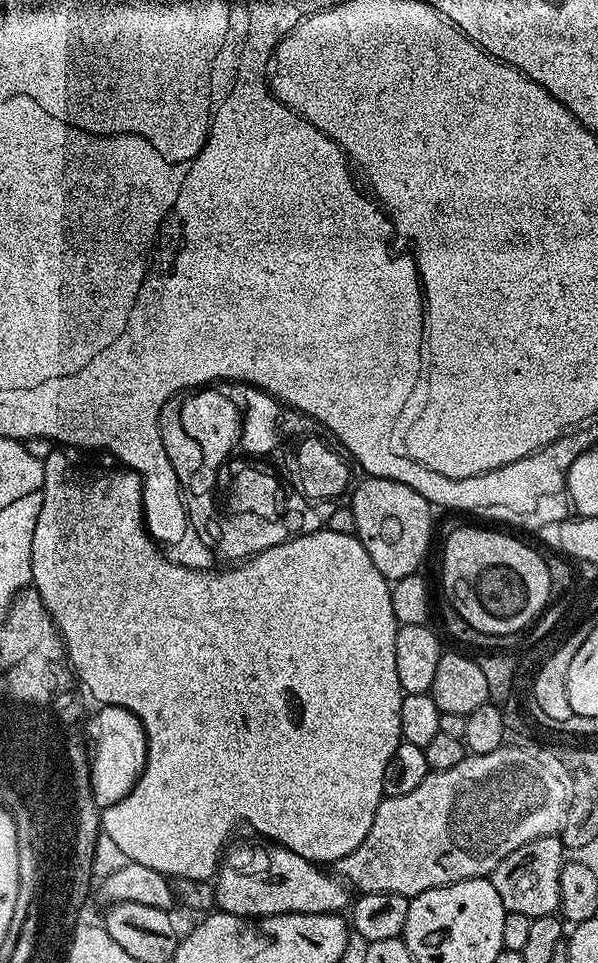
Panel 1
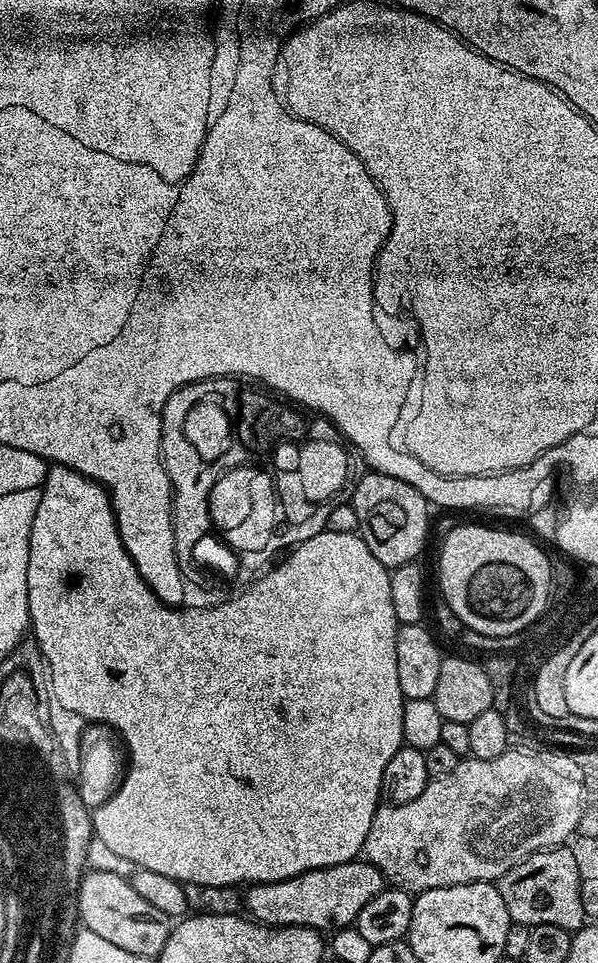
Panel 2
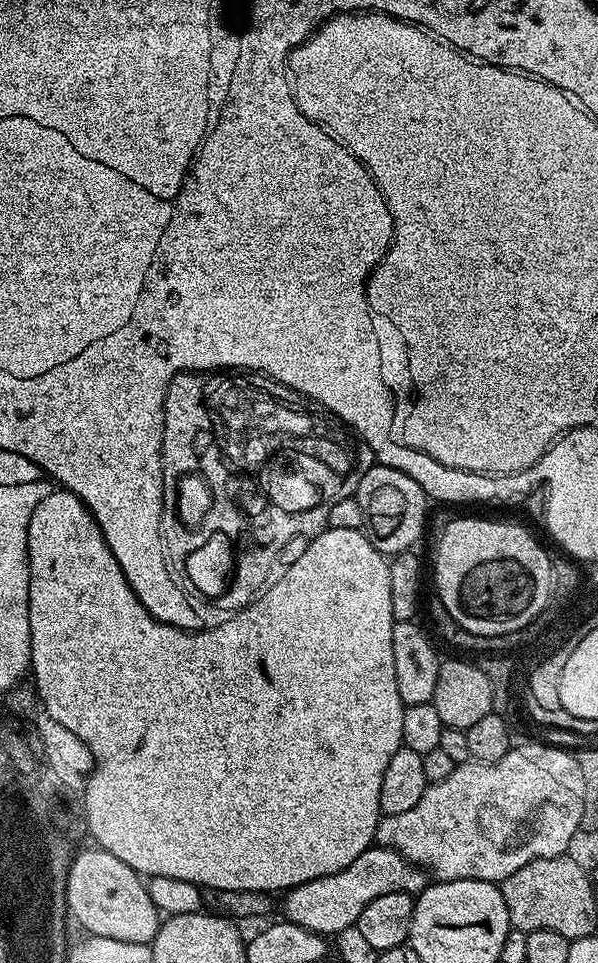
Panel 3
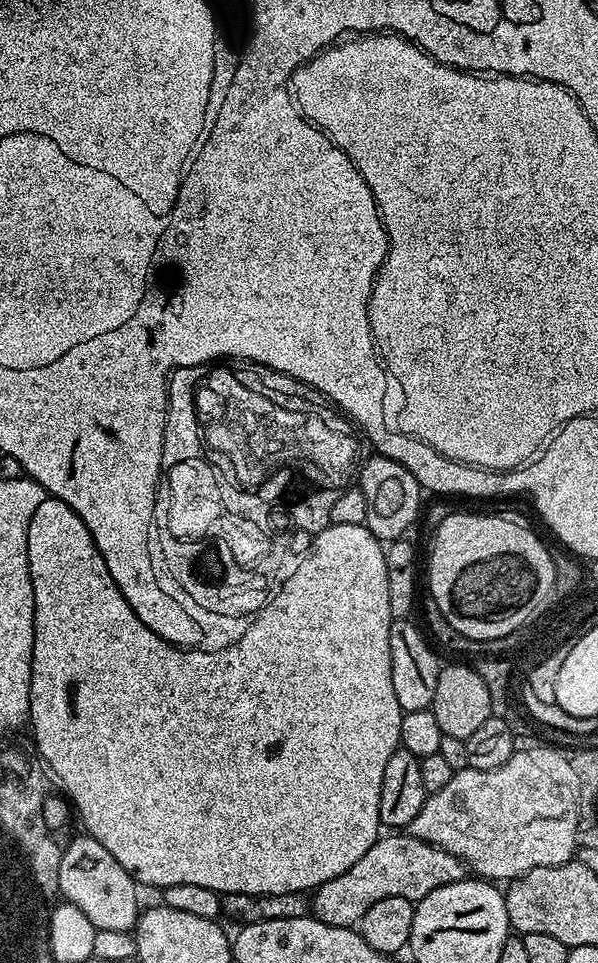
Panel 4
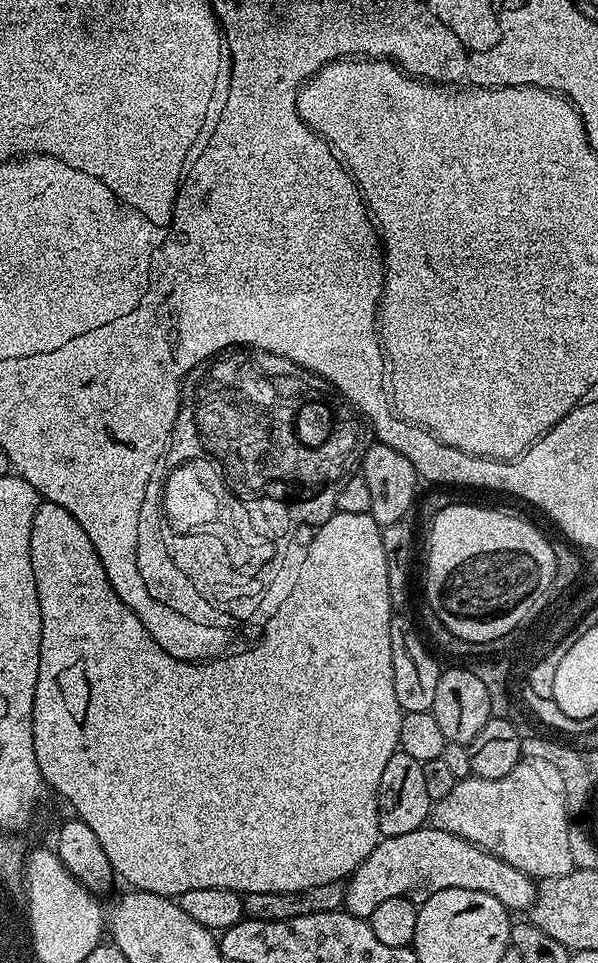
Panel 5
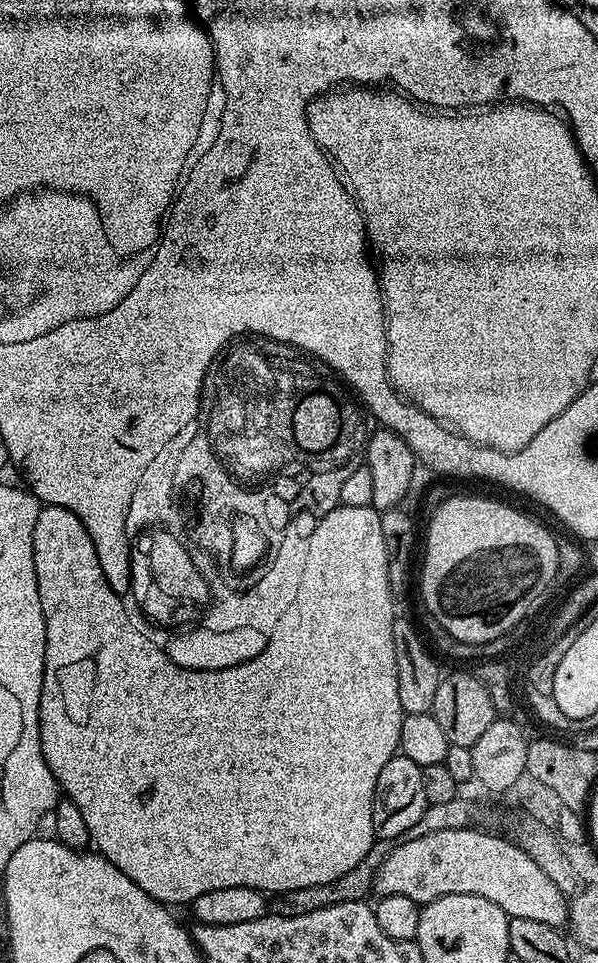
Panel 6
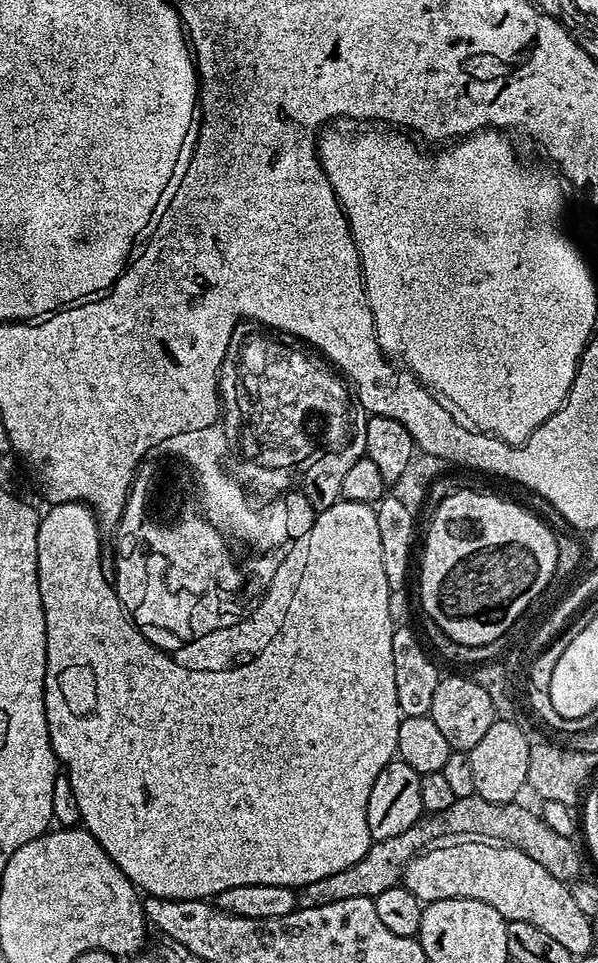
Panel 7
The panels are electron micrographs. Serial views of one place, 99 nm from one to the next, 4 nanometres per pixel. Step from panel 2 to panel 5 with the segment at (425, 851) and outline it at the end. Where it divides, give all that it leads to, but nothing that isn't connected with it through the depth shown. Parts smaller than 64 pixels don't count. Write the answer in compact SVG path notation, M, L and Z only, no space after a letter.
M521 759L520 763L506 774L506 778L478 778L471 775L467 780L458 780L454 790L446 794L446 798L435 801L430 813L433 825L522 870L537 881L558 878L562 874L572 872L570 845L568 841L568 825L570 813L566 802L566 786L562 782L562 774L557 770L551 759Z

